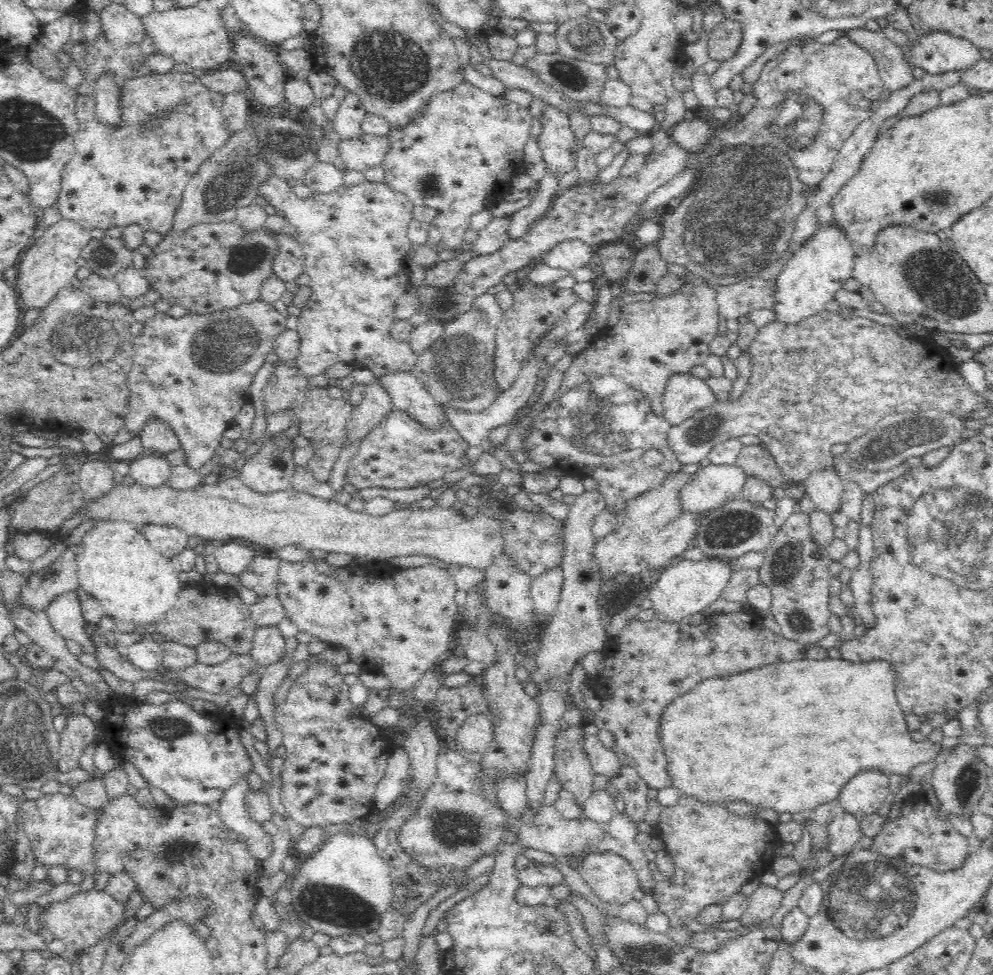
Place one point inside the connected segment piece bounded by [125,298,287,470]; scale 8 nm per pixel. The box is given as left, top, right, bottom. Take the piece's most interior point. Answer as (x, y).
(195, 371)

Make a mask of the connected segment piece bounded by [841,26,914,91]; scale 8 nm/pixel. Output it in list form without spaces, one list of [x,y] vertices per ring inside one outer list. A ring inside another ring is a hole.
[[[850,27],[841,32],[848,40],[861,46],[872,58],[883,86],[896,90],[908,84],[914,77],[912,65],[906,61],[900,46],[880,30]]]

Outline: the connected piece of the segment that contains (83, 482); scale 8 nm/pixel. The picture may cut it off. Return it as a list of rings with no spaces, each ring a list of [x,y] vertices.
[[[88,460],[80,465],[78,484],[85,497],[91,499],[105,493],[115,483],[109,460]]]

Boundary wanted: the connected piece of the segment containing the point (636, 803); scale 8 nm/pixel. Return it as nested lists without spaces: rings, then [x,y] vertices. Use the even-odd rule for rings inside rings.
[[[624,764],[621,765],[618,774],[608,780],[618,790],[618,797],[625,804],[622,814],[626,815],[634,828],[638,828],[648,816],[650,786],[634,767]]]

